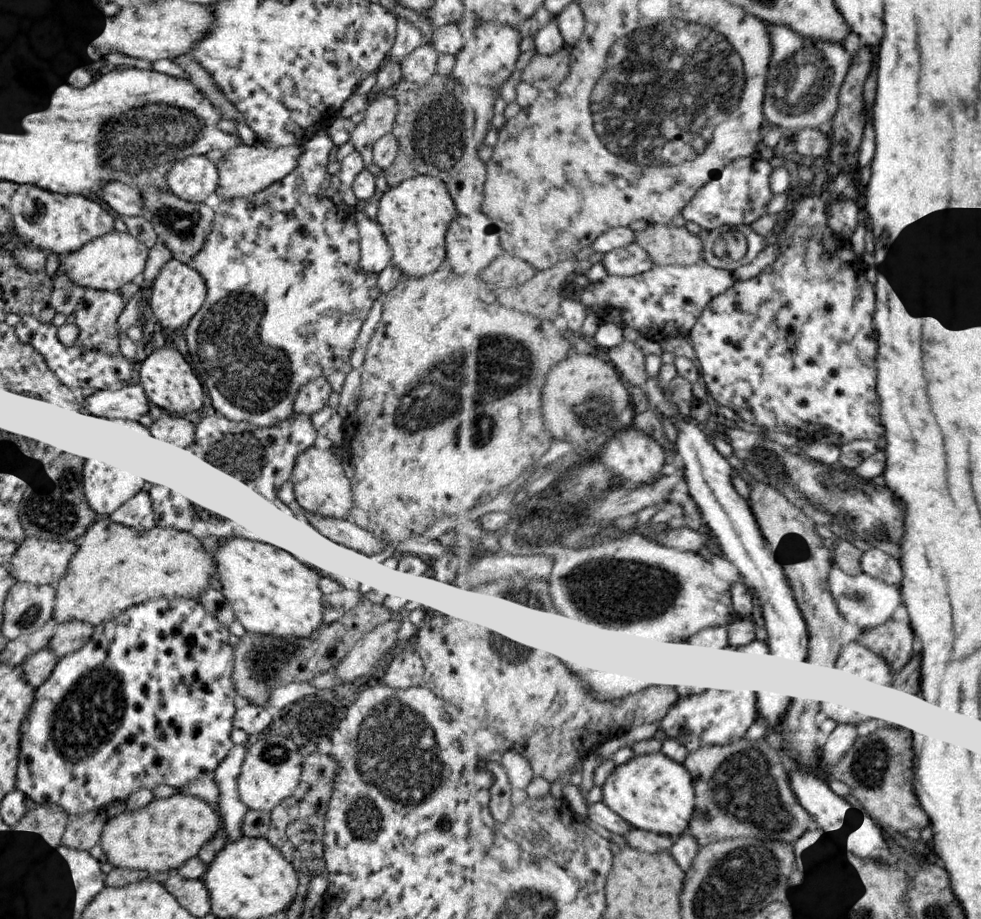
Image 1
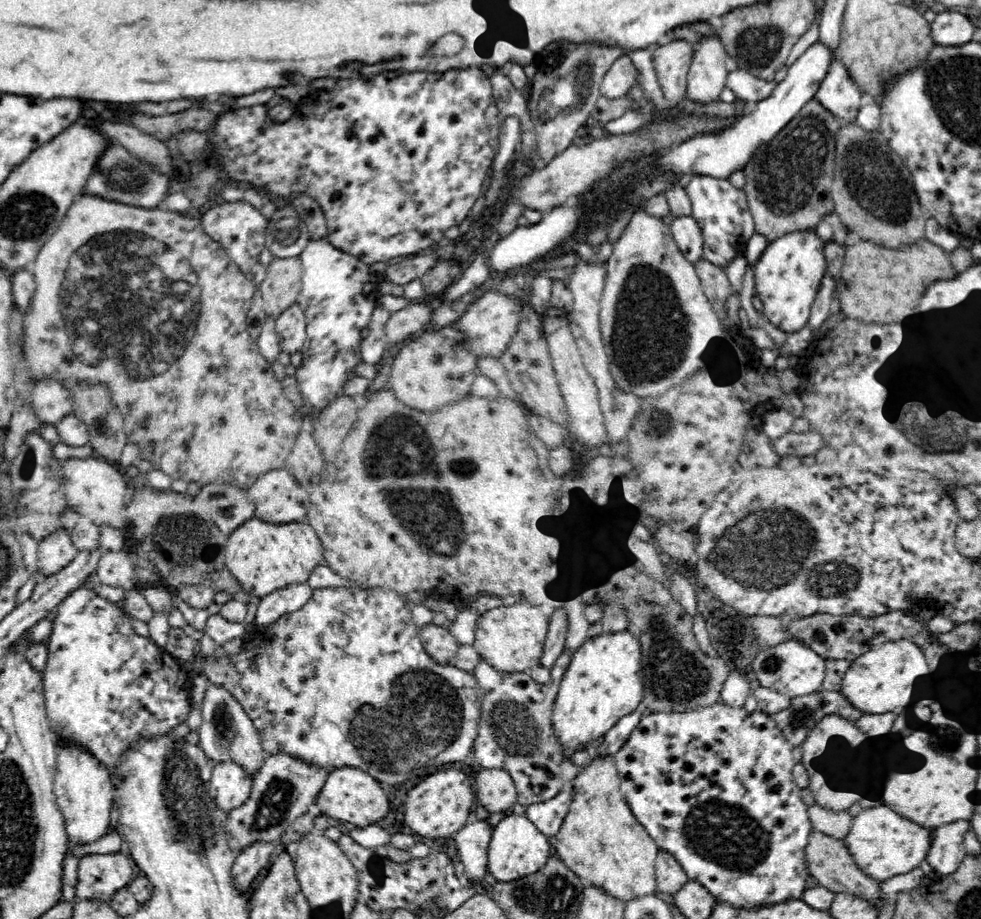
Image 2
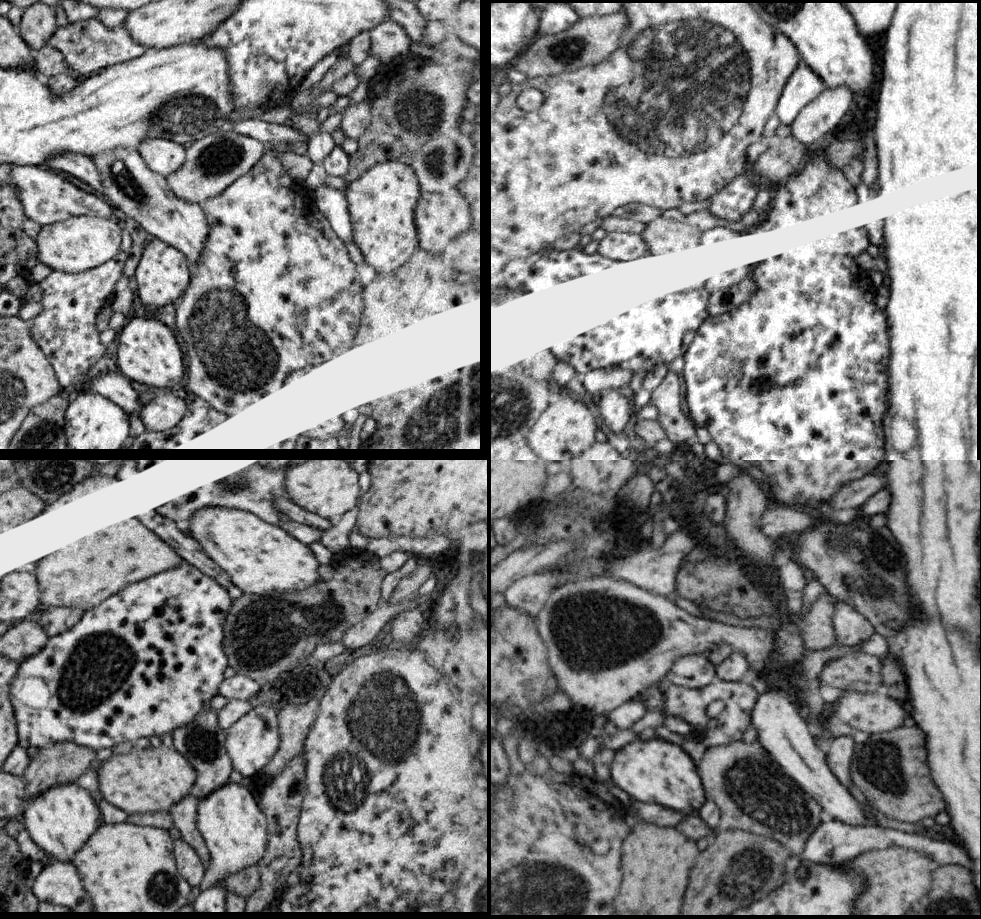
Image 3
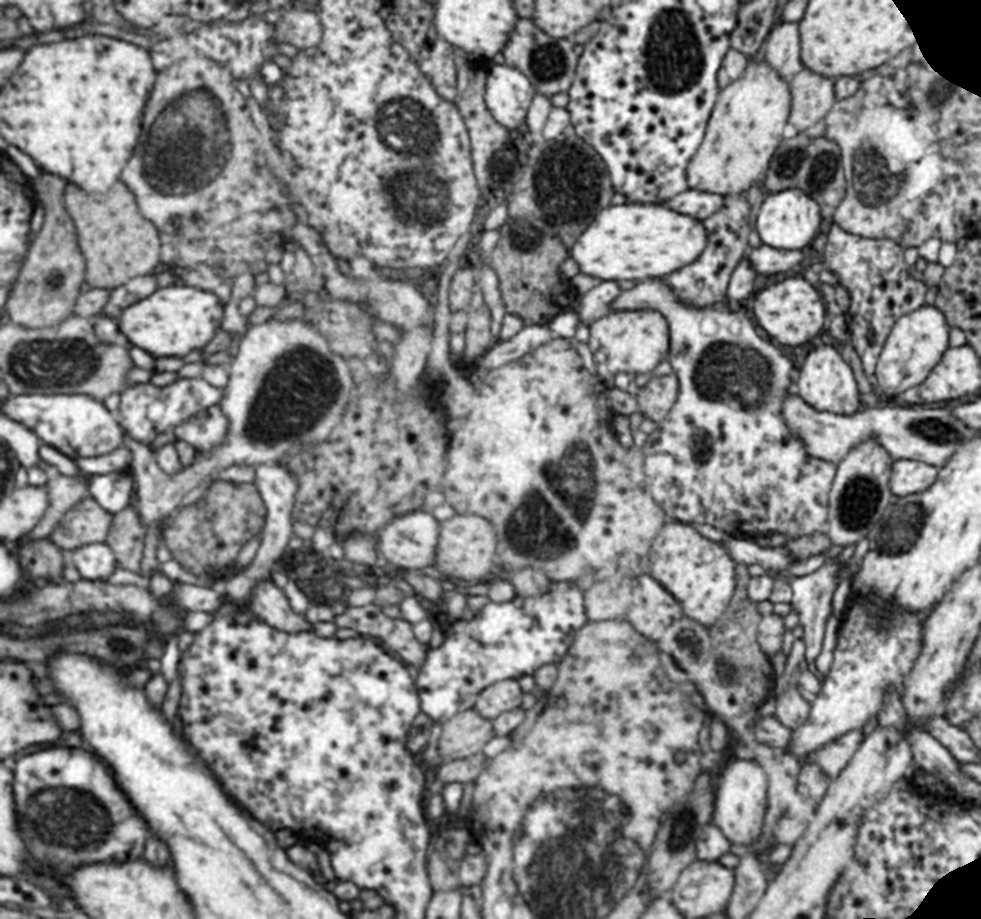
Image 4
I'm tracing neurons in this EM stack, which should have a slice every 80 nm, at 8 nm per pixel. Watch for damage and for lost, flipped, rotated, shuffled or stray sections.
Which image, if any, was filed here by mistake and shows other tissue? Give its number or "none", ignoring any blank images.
none

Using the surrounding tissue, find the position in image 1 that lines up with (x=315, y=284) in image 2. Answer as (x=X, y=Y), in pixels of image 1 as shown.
(x=674, y=280)

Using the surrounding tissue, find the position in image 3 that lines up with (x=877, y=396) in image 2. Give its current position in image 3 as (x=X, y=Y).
(x=550, y=858)

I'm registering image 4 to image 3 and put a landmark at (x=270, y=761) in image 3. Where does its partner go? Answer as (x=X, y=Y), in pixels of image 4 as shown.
(x=475, y=91)

